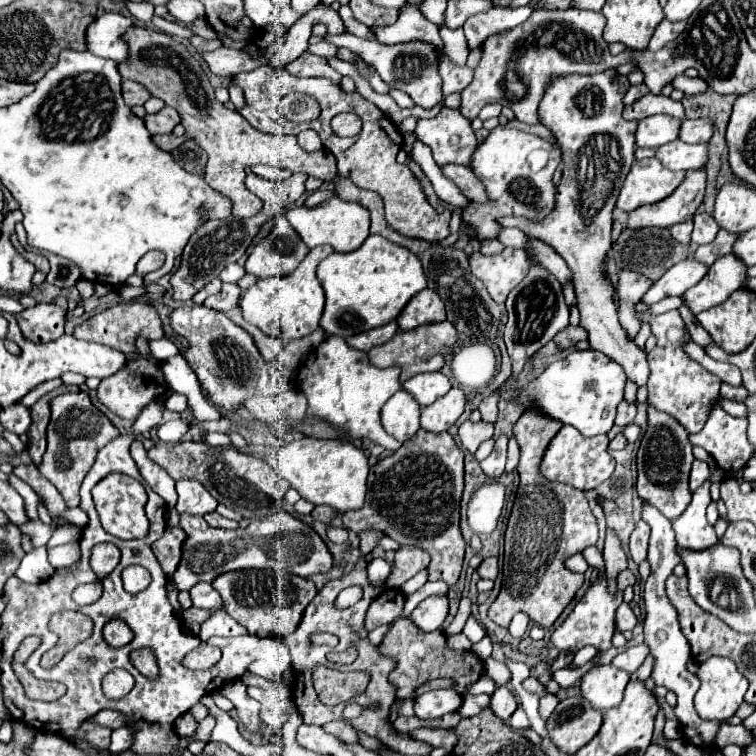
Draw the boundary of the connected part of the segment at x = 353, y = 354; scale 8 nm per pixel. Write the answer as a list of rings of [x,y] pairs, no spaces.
[[[329,337],[301,365],[297,381],[309,401],[307,415],[333,423],[353,439],[373,439],[391,453],[401,447],[401,443],[387,435],[381,425],[383,403],[401,389],[399,367],[379,369],[369,361],[367,353],[351,349],[341,337]]]

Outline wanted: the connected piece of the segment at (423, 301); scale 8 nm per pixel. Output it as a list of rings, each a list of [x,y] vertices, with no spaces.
[[[433,289],[419,291],[407,305],[405,311],[397,317],[399,329],[409,331],[425,323],[435,323],[445,319],[445,305],[441,303],[441,297]]]

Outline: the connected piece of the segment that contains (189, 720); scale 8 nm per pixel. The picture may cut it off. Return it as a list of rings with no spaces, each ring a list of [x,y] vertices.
[[[183,713],[183,715],[179,715],[177,721],[175,721],[175,729],[177,729],[179,735],[193,735],[195,729],[197,729],[197,725],[199,725],[199,723],[193,719],[191,713]]]

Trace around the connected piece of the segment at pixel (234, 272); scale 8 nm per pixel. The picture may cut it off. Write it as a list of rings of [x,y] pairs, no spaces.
[[[231,263],[221,271],[221,281],[223,283],[237,283],[245,275],[245,269],[239,263]]]

